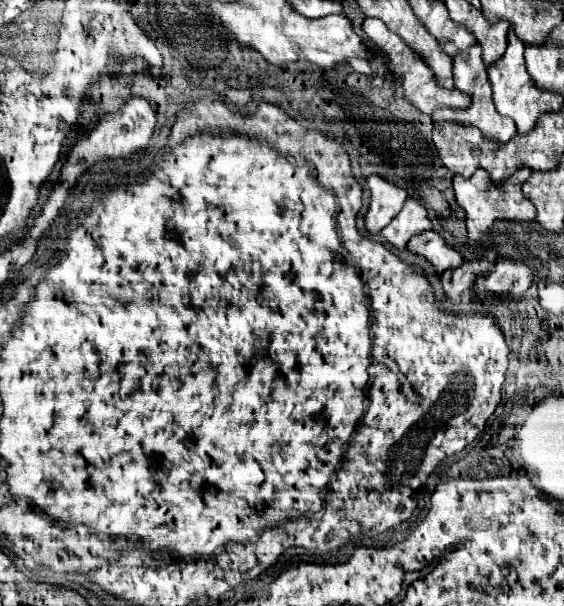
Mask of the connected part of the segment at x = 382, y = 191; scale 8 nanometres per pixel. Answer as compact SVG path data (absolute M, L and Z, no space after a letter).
M370 175L368 187L372 195L370 195L370 209L364 217L366 229L370 233L380 233L402 209L408 193L402 187L388 183L380 175Z

